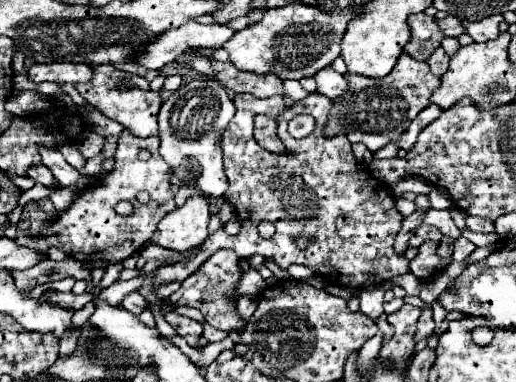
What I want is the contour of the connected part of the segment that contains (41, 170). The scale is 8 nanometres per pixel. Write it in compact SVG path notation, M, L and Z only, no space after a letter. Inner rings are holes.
M44 164L32 166L32 170L28 170L26 176L30 176L34 182L40 182L40 184L44 184L44 186L54 186L54 184L56 184L56 178L52 176L52 172L50 172Z

